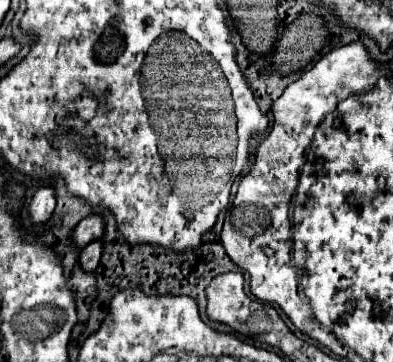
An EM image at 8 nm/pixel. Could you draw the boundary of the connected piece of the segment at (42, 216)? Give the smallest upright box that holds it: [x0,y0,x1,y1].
[29,188,55,224]

